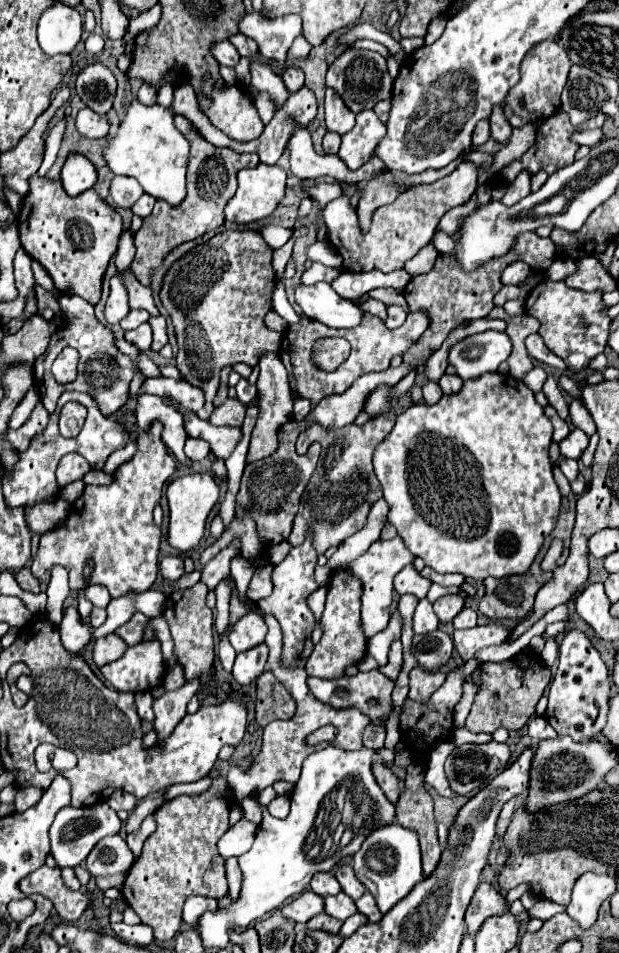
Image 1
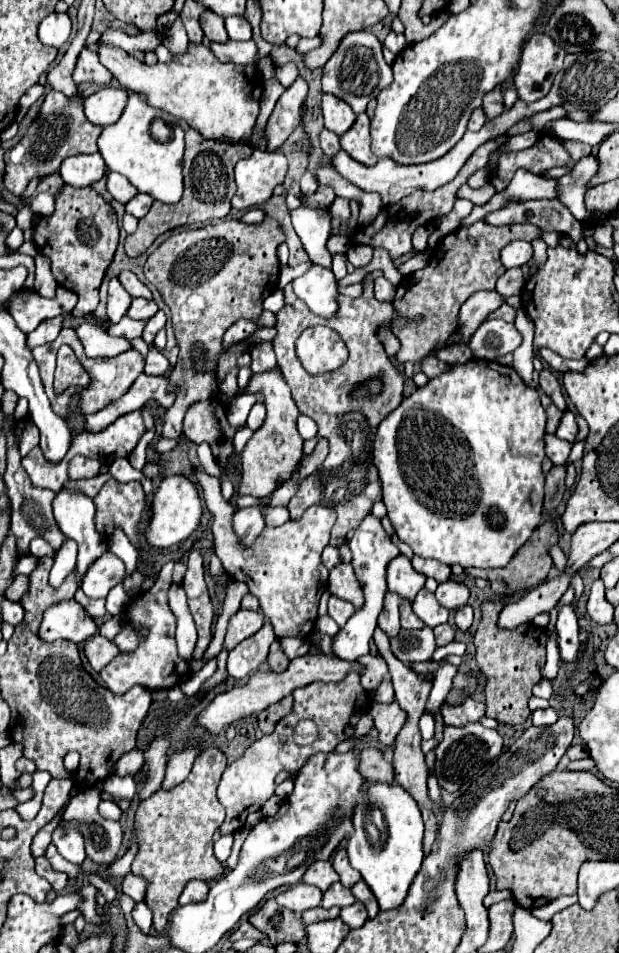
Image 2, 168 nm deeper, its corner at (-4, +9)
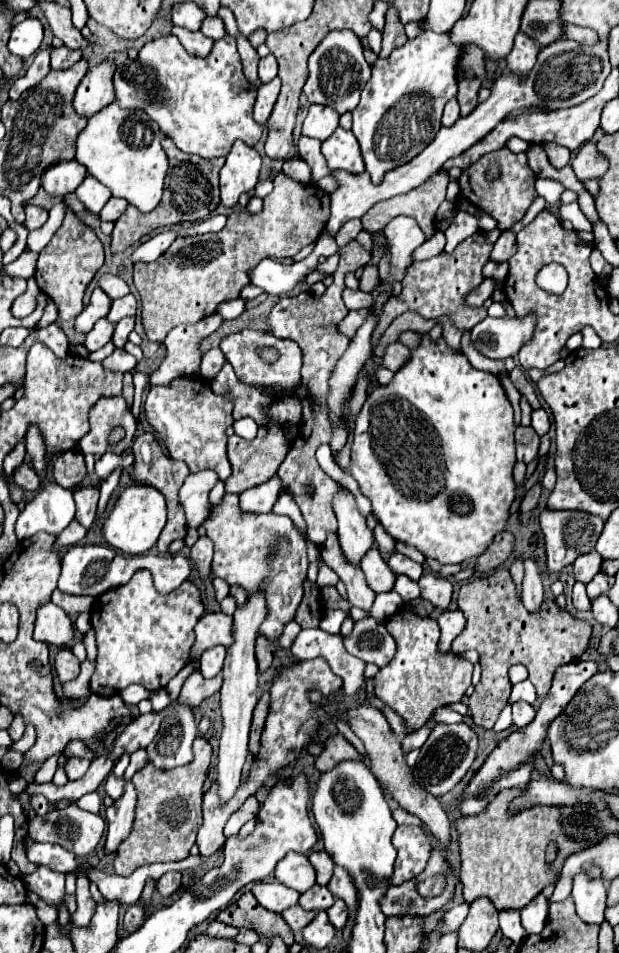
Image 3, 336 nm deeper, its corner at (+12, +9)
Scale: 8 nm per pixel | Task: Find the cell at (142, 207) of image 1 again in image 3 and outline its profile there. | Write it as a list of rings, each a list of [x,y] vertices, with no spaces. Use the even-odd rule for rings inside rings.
[[[110,197],[110,201],[104,205],[104,209],[100,211],[100,219],[102,221],[116,221],[128,207],[126,199],[118,199],[118,197]]]

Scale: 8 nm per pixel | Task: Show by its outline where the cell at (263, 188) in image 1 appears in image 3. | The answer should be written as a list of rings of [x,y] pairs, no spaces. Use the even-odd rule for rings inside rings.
[[[242,141],[234,143],[224,167],[220,169],[220,193],[224,207],[234,207],[242,193],[256,187],[260,165],[262,157],[254,147],[248,147]]]

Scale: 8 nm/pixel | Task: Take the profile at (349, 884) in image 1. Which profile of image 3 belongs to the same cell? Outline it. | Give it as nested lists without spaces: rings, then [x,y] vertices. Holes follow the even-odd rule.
[[[312,851],[310,853],[310,863],[316,869],[316,883],[318,885],[328,885],[328,879],[332,877],[334,871],[334,861],[326,851]]]

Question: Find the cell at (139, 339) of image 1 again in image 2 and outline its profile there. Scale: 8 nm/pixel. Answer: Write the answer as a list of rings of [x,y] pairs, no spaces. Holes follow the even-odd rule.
[[[124,317],[120,323],[108,327],[108,335],[124,337],[124,339],[140,337],[140,331],[144,331],[144,321],[134,321],[130,317]]]

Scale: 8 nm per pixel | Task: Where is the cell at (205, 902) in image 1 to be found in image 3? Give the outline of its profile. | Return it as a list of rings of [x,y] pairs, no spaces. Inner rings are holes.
[[[170,871],[170,873],[162,875],[156,885],[156,889],[162,897],[172,897],[180,887],[182,887],[182,873],[178,873],[178,871]]]

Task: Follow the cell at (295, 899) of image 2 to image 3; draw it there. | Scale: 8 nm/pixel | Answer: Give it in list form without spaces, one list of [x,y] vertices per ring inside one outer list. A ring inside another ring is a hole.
[[[268,881],[268,883],[254,883],[252,887],[254,897],[258,899],[258,903],[274,913],[282,913],[284,909],[292,907],[298,903],[300,893],[292,891],[288,887],[284,887],[280,881]]]

